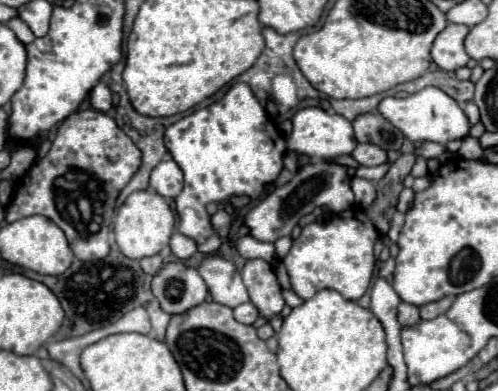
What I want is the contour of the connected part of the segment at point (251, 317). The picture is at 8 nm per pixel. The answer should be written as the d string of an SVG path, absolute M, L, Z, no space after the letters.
M246 302L246 304L240 304L234 308L234 318L242 324L254 324L258 318L258 310L252 302Z

